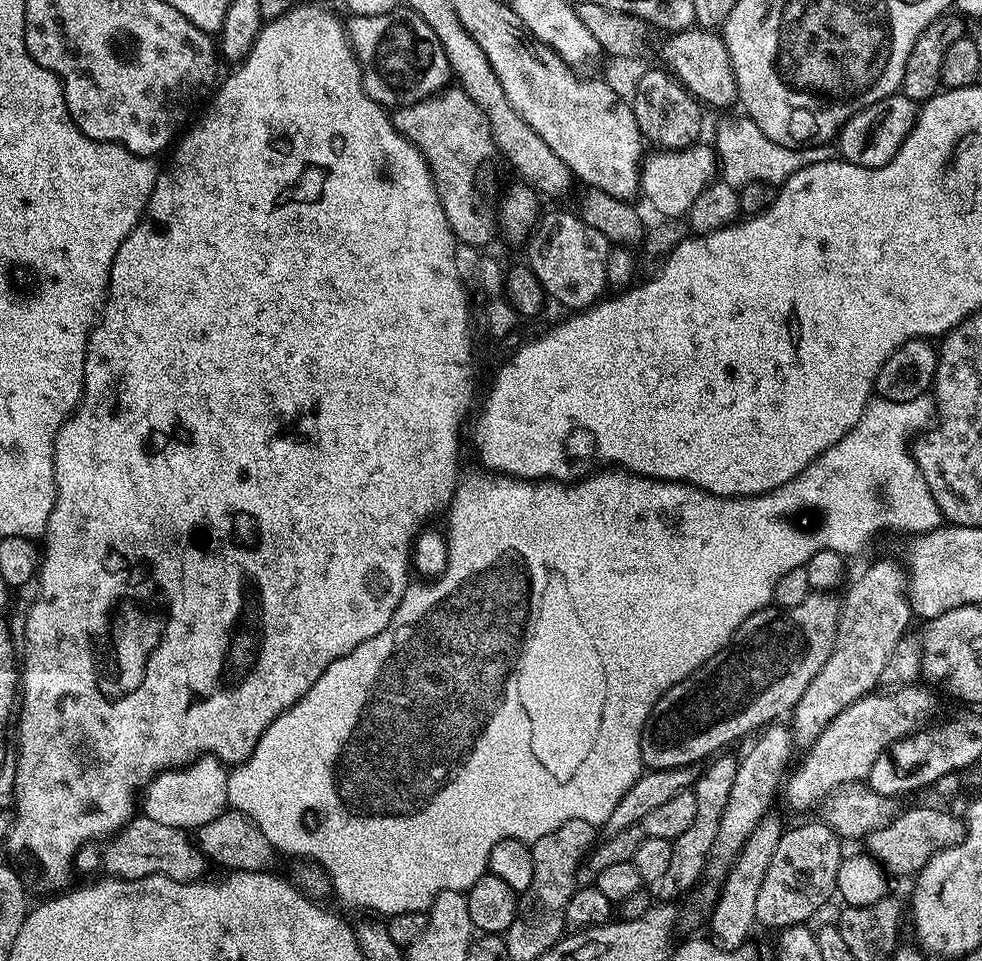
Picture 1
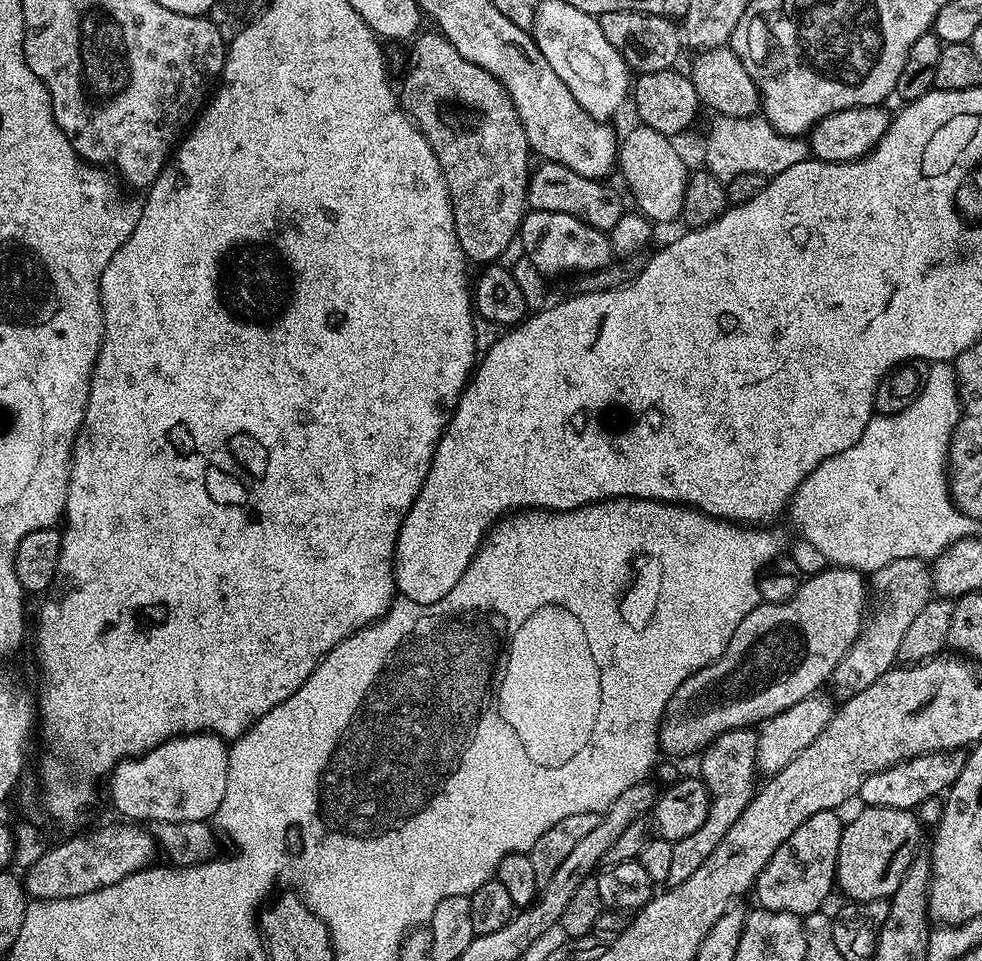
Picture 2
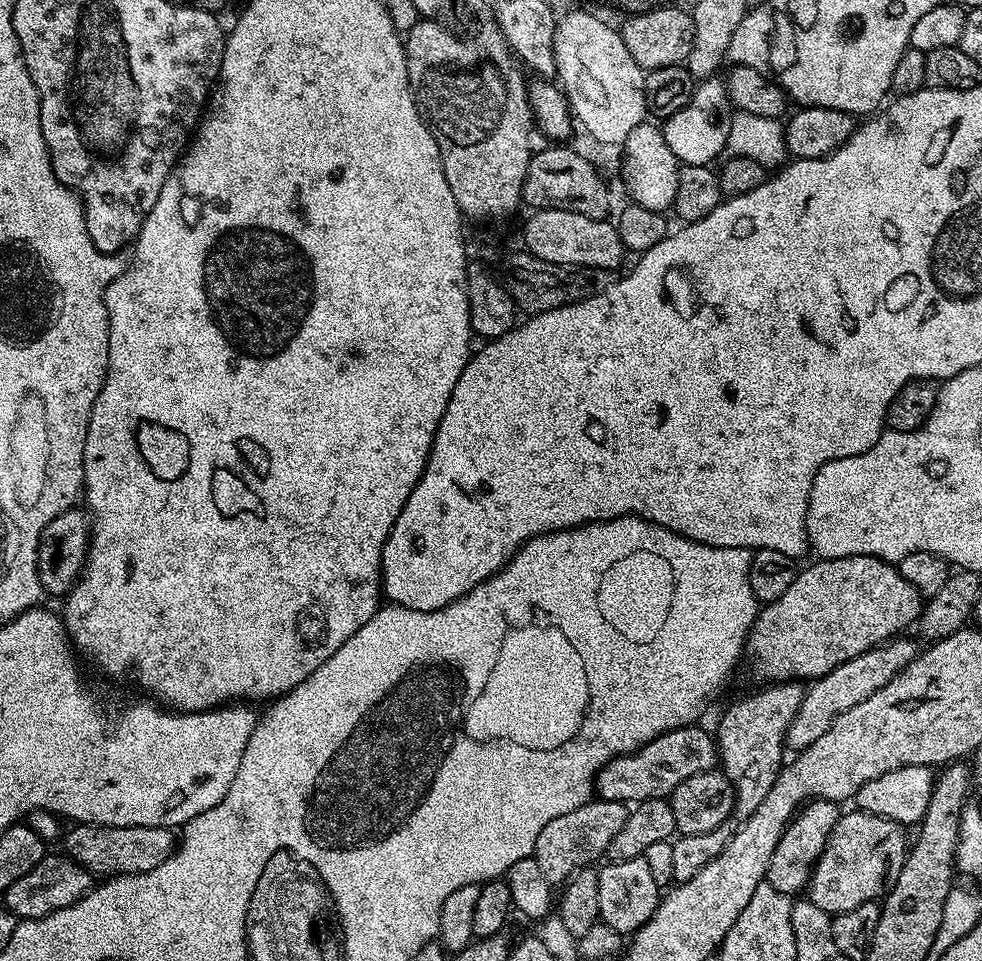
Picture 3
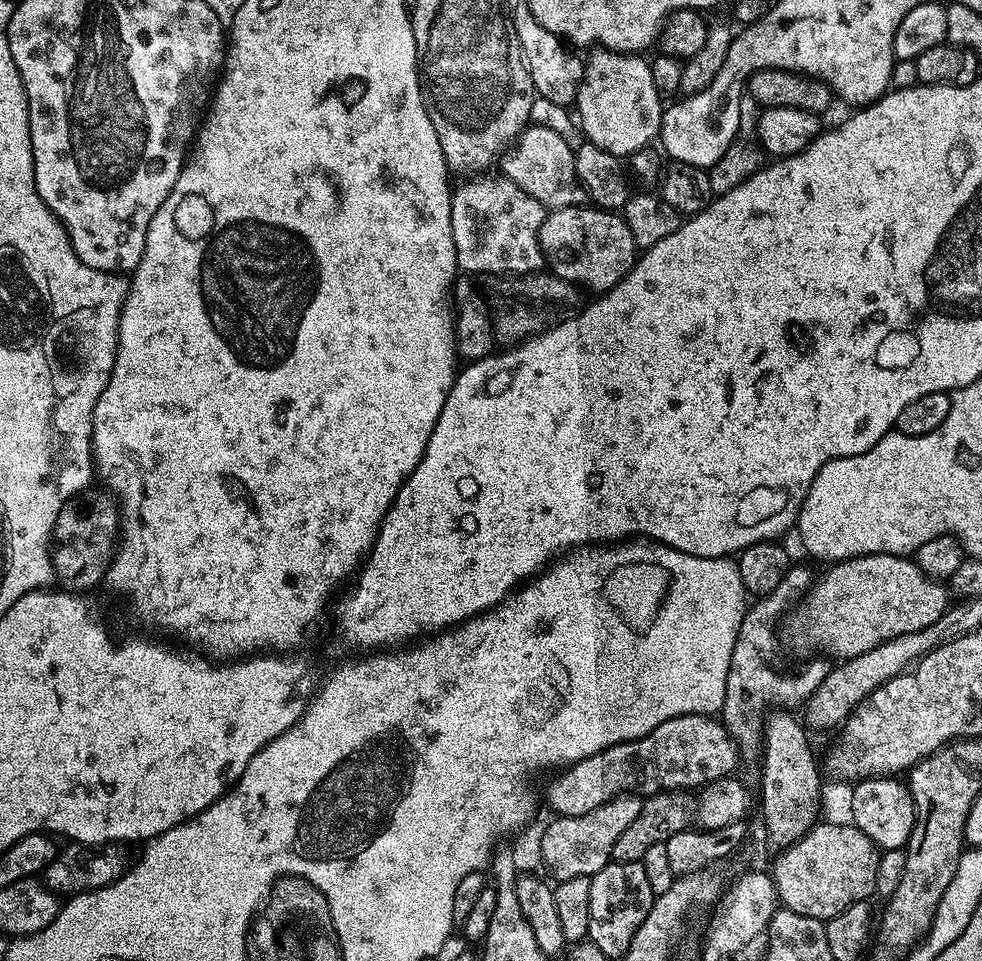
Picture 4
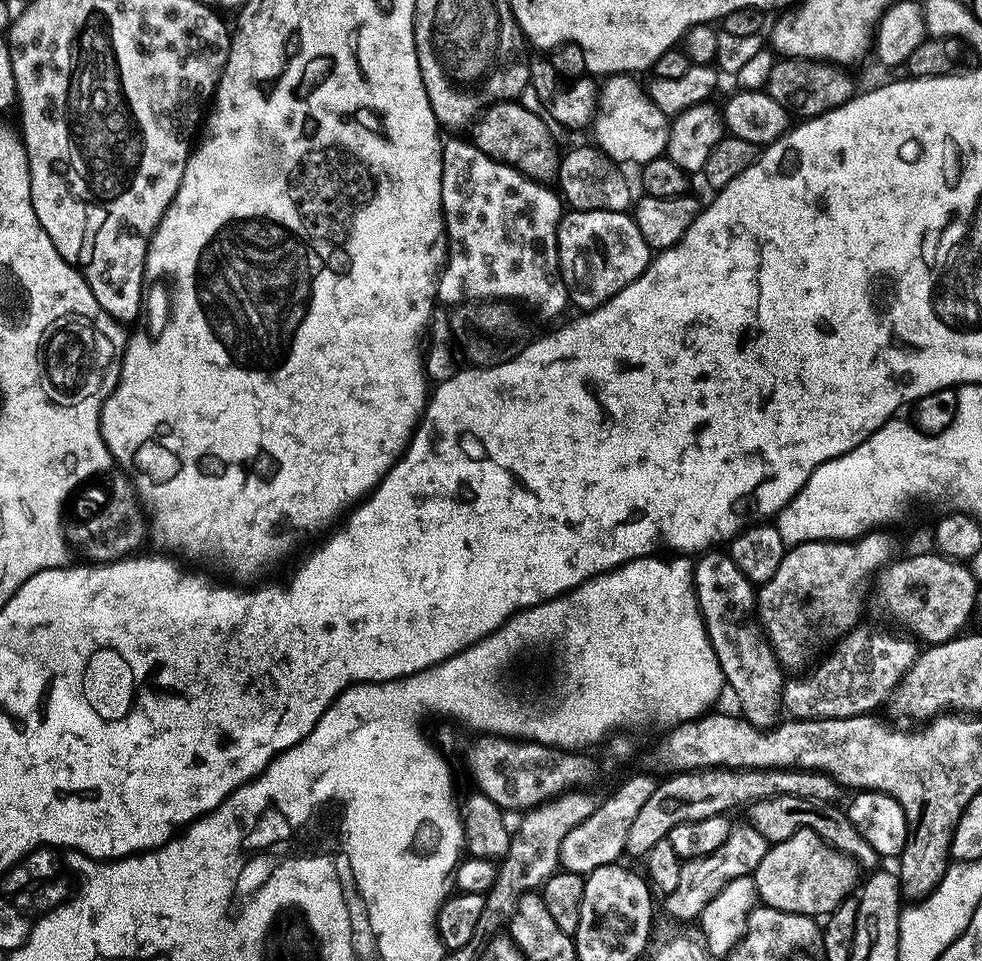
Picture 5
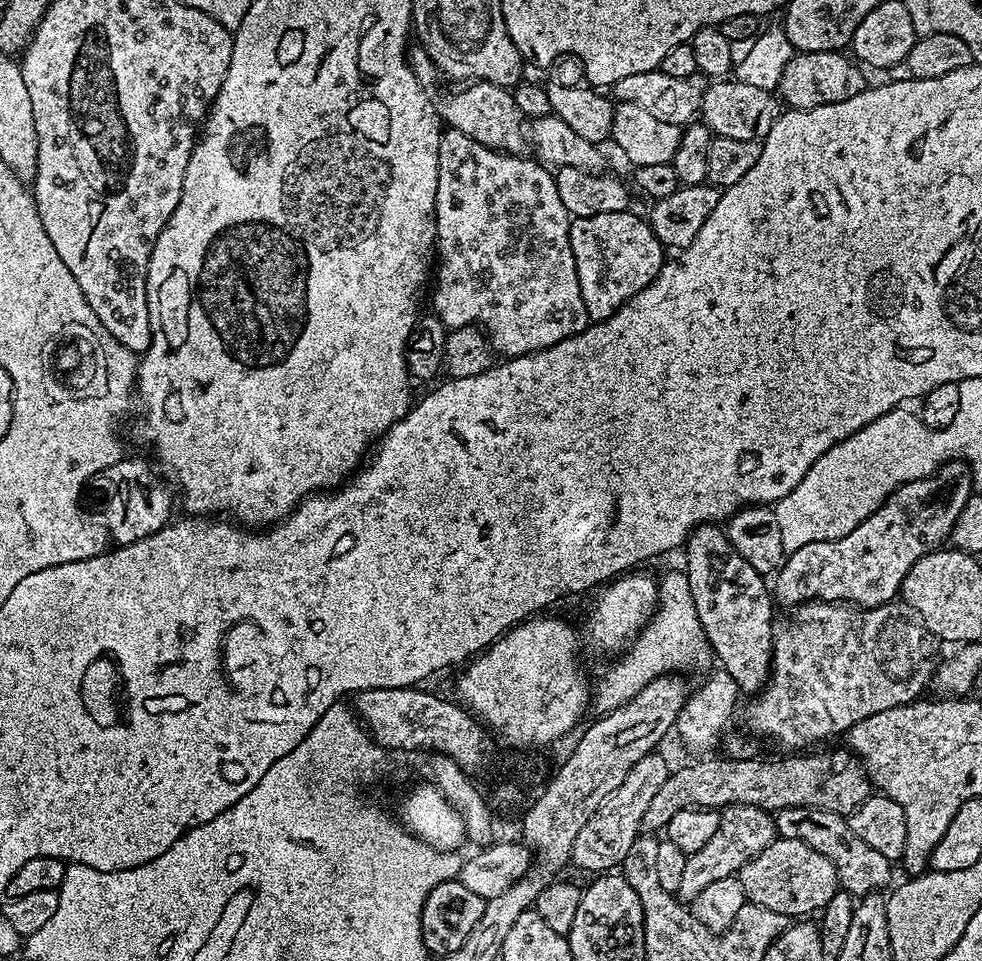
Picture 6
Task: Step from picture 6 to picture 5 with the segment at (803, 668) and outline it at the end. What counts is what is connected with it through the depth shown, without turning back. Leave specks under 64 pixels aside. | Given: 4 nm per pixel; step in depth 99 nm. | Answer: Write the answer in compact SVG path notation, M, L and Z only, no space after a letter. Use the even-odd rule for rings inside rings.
M857 626L839 637L832 656L825 655L810 676L805 680L789 679L785 683L784 708L787 715L797 720L850 718L867 716L875 713L879 704L887 705L918 655L917 641L907 635L899 635L867 632L864 626Z

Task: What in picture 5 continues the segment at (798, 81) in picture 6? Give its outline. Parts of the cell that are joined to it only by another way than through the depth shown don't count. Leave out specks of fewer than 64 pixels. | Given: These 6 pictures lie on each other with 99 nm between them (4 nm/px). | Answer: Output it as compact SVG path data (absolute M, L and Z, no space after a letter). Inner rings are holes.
M780 58L773 63L766 91L774 102L783 104L796 118L821 116L851 100L857 91L856 84L843 67L822 60ZM856 88L856 89L855 89Z

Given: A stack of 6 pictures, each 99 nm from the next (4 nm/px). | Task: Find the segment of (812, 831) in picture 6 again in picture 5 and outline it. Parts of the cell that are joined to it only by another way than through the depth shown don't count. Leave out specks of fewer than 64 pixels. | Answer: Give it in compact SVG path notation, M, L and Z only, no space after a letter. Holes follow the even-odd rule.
M771 796L747 805L747 823L772 844L790 838L790 834L803 828L814 830L814 834L818 834L829 846L852 857L861 869L875 869L878 864L875 850L870 846L870 842L866 842L866 838L862 838L862 834L858 834L858 830L854 830L854 822L850 822L847 811L843 807L835 808L836 806L827 800L811 800L801 796Z

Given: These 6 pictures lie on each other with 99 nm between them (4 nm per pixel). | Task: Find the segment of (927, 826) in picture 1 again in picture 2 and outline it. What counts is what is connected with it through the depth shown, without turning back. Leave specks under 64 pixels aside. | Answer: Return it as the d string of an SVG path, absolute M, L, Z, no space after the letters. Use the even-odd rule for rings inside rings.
M870 808L859 809L861 812L845 823L842 842L838 846L835 887L848 895L852 902L861 900L888 900L902 882L902 878L912 867L912 859L921 851L920 831L922 825L915 811L906 808Z

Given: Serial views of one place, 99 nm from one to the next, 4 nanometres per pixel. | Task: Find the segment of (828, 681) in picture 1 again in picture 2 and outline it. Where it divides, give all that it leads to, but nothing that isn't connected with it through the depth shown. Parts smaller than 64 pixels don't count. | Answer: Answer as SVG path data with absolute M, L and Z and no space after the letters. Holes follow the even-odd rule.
M898 558L898 562L890 562L890 566L882 566L882 570L871 573L870 588L873 593L888 592L888 605L881 612L871 613L854 646L850 646L850 650L834 670L831 687L836 687L844 698L866 690L866 686L878 682L878 678L882 678L882 674L889 672L897 663L898 646L907 628L922 611L922 606L926 606L926 602L934 596L929 561Z

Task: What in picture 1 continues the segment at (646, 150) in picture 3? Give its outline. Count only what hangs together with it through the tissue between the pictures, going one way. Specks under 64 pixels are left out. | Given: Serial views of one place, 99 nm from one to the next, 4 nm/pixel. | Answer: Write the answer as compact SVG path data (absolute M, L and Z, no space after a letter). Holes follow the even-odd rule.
M697 142L691 148L670 151L654 150L647 153L641 161L640 189L641 195L665 219L685 217L694 204L694 198L712 183L718 172L715 149L704 142Z

